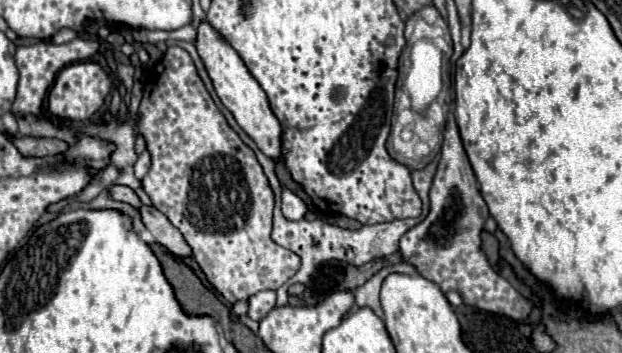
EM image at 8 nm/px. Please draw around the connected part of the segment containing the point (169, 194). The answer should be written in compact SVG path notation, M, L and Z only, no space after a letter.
M170 46L158 62L156 78L146 86L140 110L138 128L144 136L152 164L142 178L142 190L150 196L154 208L168 216L168 220L184 234L194 250L194 260L204 270L208 282L232 304L248 300L260 290L278 290L300 268L300 256L288 248L278 246L272 238L272 210L274 192L256 160L256 154L230 128L224 114L214 104L190 54L180 46Z

